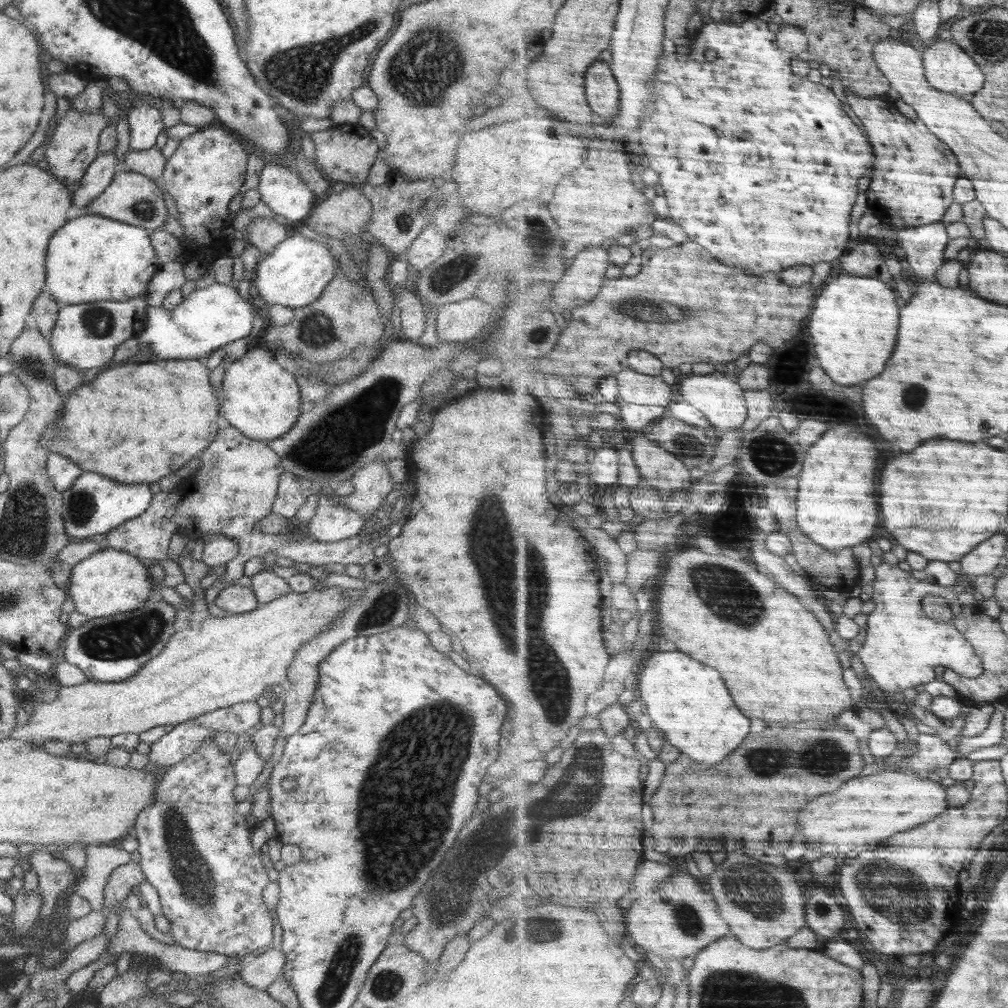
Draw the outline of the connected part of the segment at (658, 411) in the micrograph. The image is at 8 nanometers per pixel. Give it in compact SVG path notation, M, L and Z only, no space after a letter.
M620 402L622 422L617 428L624 432L637 431L644 433L642 428L653 428L659 420L669 415L668 408L662 405L637 405Z

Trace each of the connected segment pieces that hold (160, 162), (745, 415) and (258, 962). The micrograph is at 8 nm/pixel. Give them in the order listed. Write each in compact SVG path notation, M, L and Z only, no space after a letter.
M155 146L148 150L129 150L124 162L118 164L118 171L143 174L155 182L161 181L166 164L162 151Z
M708 373L705 375L694 375L692 378L686 378L682 382L682 398L698 406L702 412L706 413L709 421L722 432L741 428L749 420L749 402L747 401L746 390L739 380L726 376L725 373Z
M266 949L259 952L250 953L243 958L244 964L241 965L239 970L240 976L244 982L250 986L257 988L258 990L266 990L270 984L276 981L281 975L283 975L283 966L285 963L285 956L281 950L278 949Z

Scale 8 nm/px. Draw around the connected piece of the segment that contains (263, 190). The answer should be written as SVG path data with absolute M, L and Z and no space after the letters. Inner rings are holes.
M267 160L257 189L272 213L284 216L292 227L304 223L313 210L315 194L298 173L280 161Z

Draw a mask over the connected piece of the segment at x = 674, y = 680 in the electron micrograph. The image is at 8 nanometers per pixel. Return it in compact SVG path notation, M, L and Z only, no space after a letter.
M674 650L649 654L643 660L639 672L640 675L635 678L639 684L638 697L644 704L645 713L653 719L653 724L659 730L662 728L668 732L670 742L678 746L682 754L689 754L696 762L704 765L720 764L750 736L752 720L736 706L720 670L692 658L690 654Z

